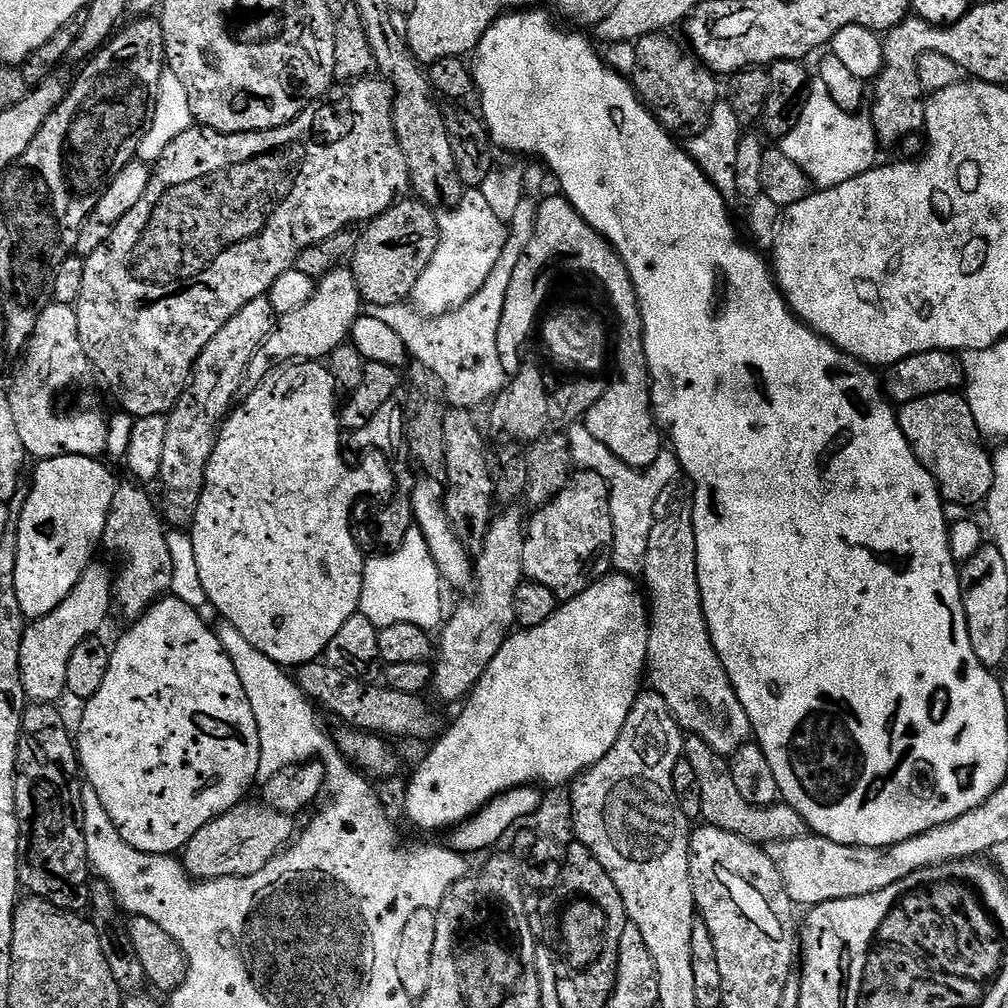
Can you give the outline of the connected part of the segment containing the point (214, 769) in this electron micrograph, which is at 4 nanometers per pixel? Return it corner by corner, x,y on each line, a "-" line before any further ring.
161,598
148,609
131,626
132,629
111,649
109,670
98,692
83,705
84,713
80,716
80,733
74,736
76,754
82,769
83,779
87,787
96,791
96,797
102,802
110,822
122,834
122,838
134,850
149,852
155,856
170,856
179,853
206,822
217,820
223,812
229,812
235,804
241,803
244,796
258,780
258,762
260,761
260,743
258,742
258,722
254,718
254,710
250,710
250,698
246,698
246,690
242,690
242,682
238,682
238,674
234,670
234,662
226,654
222,642
216,637
213,625
207,624
200,617
201,613
186,603
175,598

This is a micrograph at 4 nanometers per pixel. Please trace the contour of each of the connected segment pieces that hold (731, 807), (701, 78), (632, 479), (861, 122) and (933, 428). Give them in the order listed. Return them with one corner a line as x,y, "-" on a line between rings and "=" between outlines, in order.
689,735
684,742
683,759
690,762
694,774
698,777
698,787
702,789
702,820
704,824
712,824
722,830
730,830
730,834
738,834
751,844
771,846
778,842
790,842
794,838
809,835
808,823
789,804
777,802
766,806
754,806
738,794
734,787
734,774
730,774
730,763
722,754
718,754
702,738
=
664,32
652,33
635,41
634,74
630,80
637,95
651,106
663,128
679,139
689,140
709,125
713,106
720,100
719,79
693,53
668,36
671,35
=
582,420
572,422
566,428
573,460
583,471
597,472
608,484
608,496
611,498
611,521
614,522
614,542
612,543
612,567
619,575
637,577
645,566
646,550
649,549
650,530
656,521
658,496
671,481
681,477
683,468
676,453
671,449
661,449
658,458
646,468
630,467
608,446
595,438
=
819,78
813,79
798,124
779,141
778,147
805,172
817,189
837,188
842,182
850,182
850,178
858,178
878,164
875,128
868,114
860,115
842,110
842,106
830,98
824,83
=
959,391
930,394
903,405
898,419
902,434
906,442
910,442
918,462
922,462
926,471
936,479
941,497
949,505
961,504
964,508
972,503
983,505
994,482
994,470
989,449
984,449
985,441
974,422
967,399

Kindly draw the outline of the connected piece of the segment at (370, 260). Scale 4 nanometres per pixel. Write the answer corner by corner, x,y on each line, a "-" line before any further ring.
417,198
407,199
397,200
376,219
367,221
366,227
359,233
356,249
350,257
350,267
354,274
354,282
360,291
361,301
365,305
390,306
405,303
411,297
418,278
422,278
422,270
426,270
426,266
430,266
430,258
434,258
434,250
440,237
437,213

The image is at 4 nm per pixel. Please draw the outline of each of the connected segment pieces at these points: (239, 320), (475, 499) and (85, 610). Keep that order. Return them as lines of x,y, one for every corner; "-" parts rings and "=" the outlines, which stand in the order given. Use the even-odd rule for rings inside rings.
267,296
246,302
246,306
242,306
242,310
238,310
238,314
234,314
234,318
230,318
230,322
226,322
214,338
210,338
210,342
206,342
206,350
198,354
192,367
187,388
171,412
167,413
166,442
162,446
158,480
164,483
162,519
169,529
191,529
198,502
202,498
206,466
212,457
220,426
232,410
234,401
241,395
240,387
245,387
250,362
276,329
277,319
278,313
=
445,409
443,433
447,466
442,503
453,530
460,536
462,546
467,548
469,553
478,554
484,545
484,535
489,532
492,523
495,499
489,471
488,448
473,416
475,415
469,409
=
92,562
77,584
53,612
33,619
24,629
22,638
22,686
29,701
51,704
65,695
70,656
83,639
95,637
108,620
108,611
114,608
114,576
104,564

